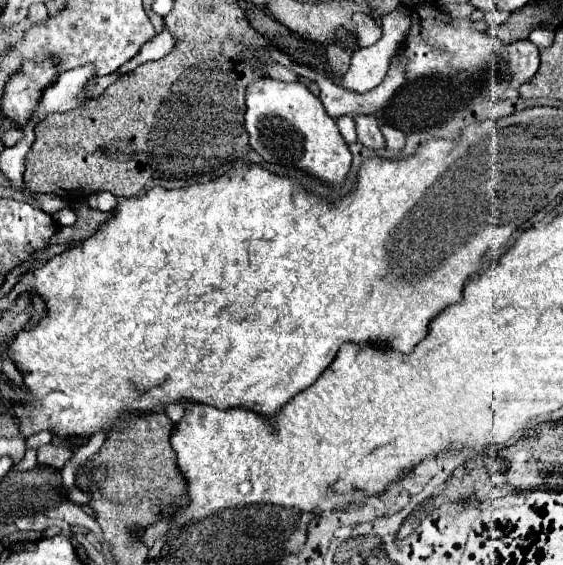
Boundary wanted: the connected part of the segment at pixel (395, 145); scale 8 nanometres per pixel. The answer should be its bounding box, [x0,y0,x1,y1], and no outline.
[381,126,405,152]

